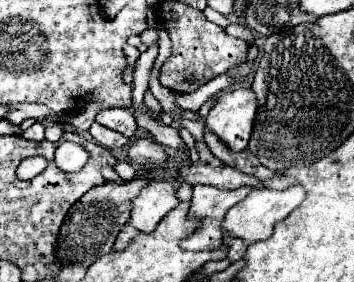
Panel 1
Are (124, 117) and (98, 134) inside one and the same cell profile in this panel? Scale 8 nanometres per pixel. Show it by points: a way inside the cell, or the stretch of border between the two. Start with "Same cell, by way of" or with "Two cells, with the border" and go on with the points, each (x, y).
Two cells, with the border (95, 121), (103, 127), (115, 130), (130, 139)

